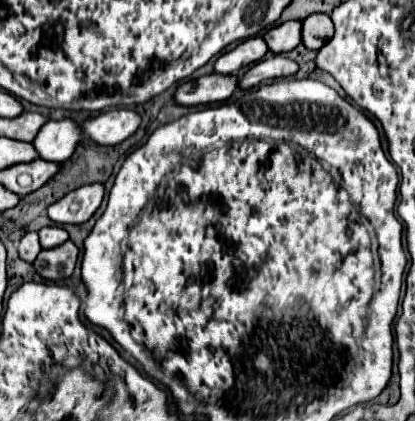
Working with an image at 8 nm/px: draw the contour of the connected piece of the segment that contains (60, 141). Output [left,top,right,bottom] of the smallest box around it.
[32,118,82,162]

